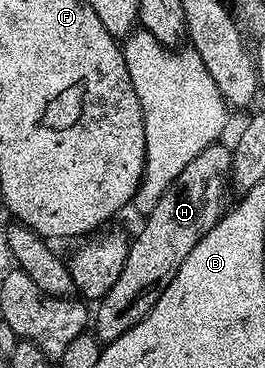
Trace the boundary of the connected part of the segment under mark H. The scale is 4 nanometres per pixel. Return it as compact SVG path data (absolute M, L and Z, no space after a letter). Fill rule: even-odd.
M225 142L213 143L200 157L194 157L176 177L176 181L166 190L164 197L145 216L146 224L138 231L138 236L130 239L128 257L124 269L116 280L116 285L108 289L104 298L97 300L92 311L92 331L103 344L120 338L128 329L146 318L146 314L160 301L164 289L172 285L172 277L180 273L180 265L188 261L188 253L218 224L226 214L226 194L232 188L230 170L234 157Z

